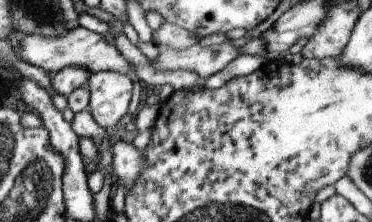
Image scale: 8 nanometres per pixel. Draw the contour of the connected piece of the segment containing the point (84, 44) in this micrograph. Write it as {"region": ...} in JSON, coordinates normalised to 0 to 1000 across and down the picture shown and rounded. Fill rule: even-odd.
{"region":[[[210,108],[183,126],[183,144],[161,162],[70,158],[48,189],[43,225],[54,270],[113,306],[121,324],[153,329],[167,302],[226,297],[245,333],[263,320],[339,324],[355,315],[355,288],[339,279],[339,261],[312,225],[309,207],[290,198],[272,158],[242,144]]]}

